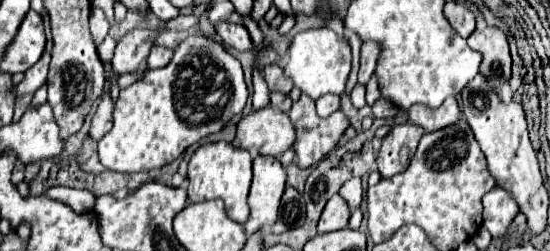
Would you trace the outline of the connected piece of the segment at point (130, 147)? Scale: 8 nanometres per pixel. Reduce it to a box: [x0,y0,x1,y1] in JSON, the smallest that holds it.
[98,33,248,173]

